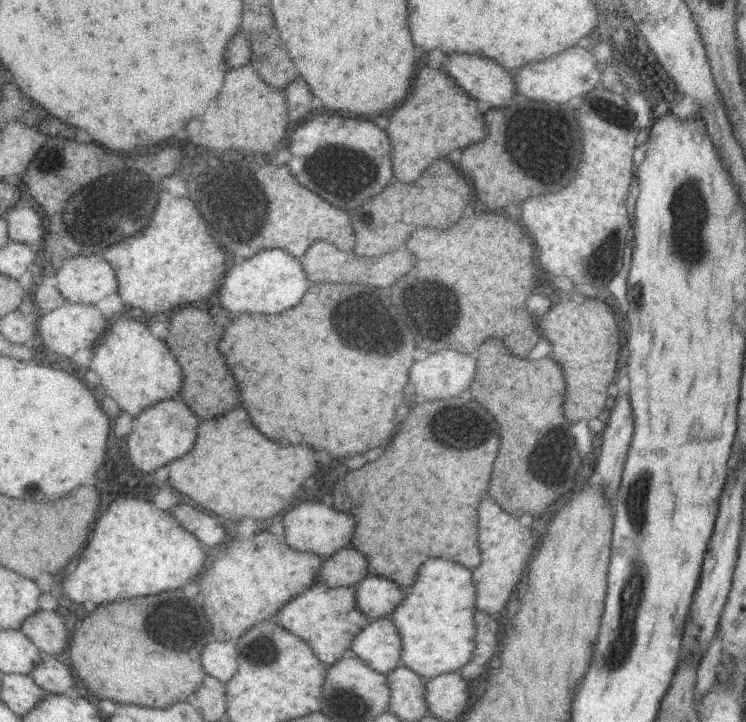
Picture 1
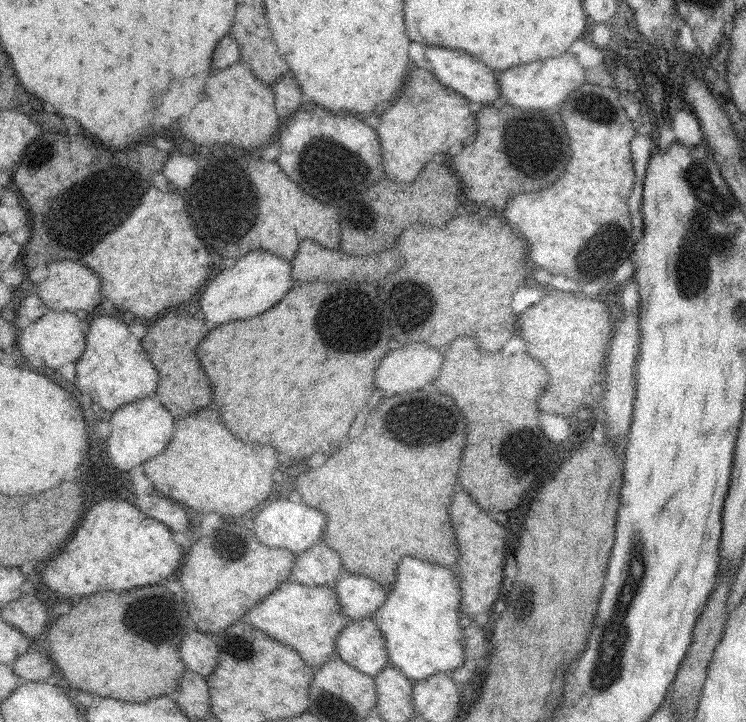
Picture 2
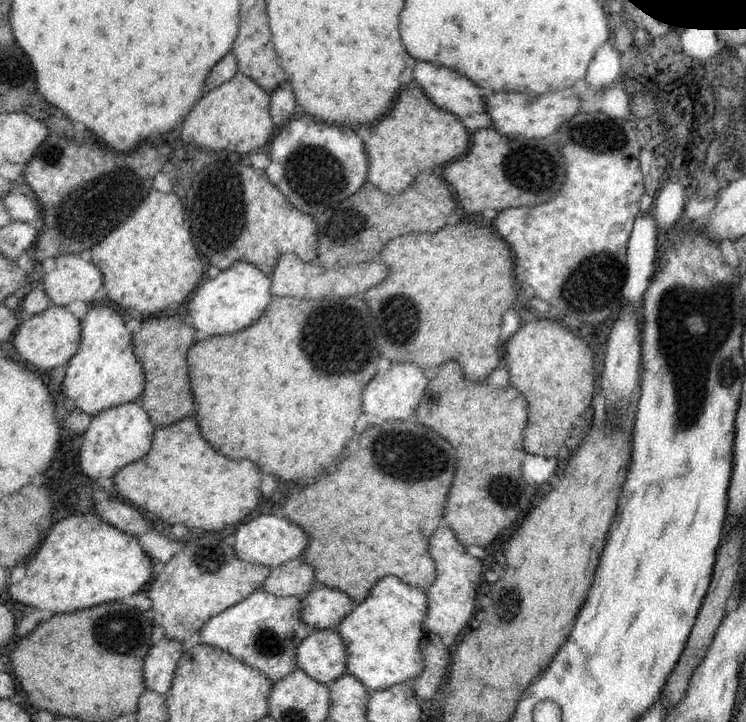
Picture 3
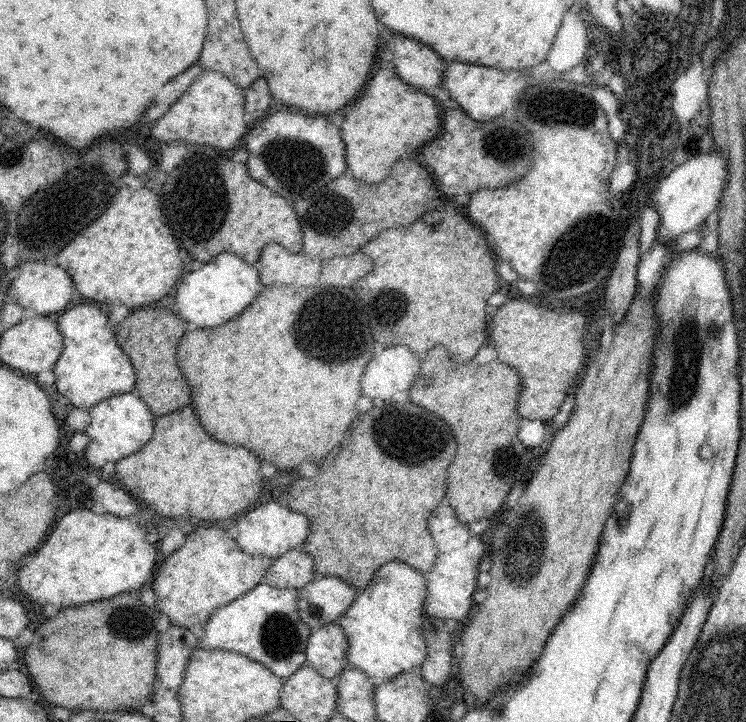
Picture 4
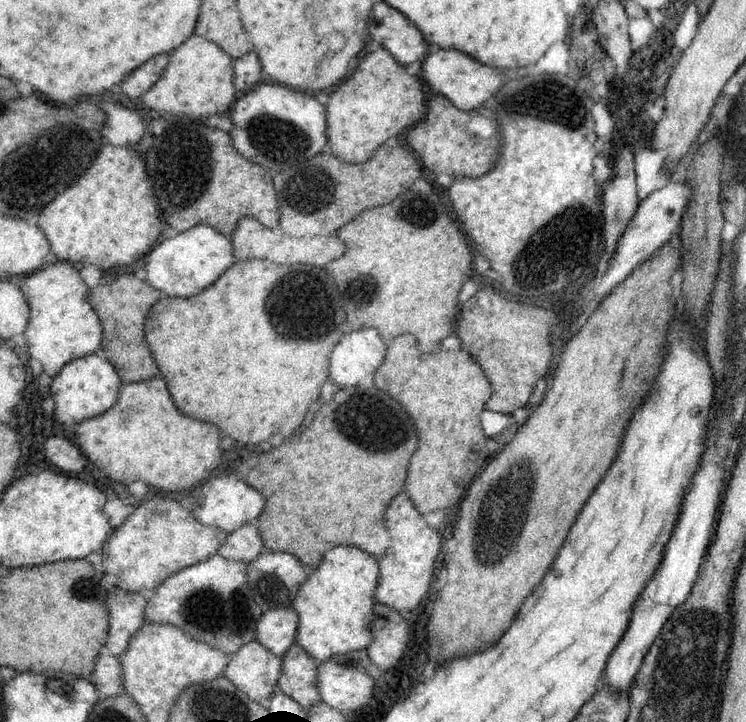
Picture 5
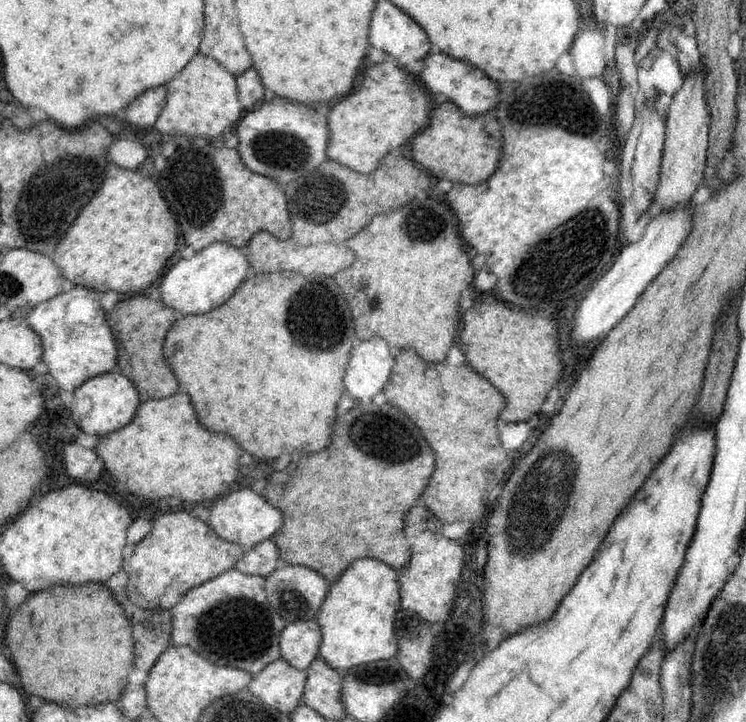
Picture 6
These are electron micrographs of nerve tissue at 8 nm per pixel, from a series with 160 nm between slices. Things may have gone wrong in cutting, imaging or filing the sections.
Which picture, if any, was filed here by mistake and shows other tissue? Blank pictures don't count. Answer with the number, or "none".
none

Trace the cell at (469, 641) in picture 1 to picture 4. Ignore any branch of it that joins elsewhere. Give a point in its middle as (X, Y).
(385, 626)

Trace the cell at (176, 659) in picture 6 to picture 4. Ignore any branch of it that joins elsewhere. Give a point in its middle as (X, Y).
(223, 690)

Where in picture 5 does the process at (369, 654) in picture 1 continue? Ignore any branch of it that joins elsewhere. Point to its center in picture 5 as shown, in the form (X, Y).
(276, 631)

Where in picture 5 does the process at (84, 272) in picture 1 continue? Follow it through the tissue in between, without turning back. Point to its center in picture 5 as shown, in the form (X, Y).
(15, 246)

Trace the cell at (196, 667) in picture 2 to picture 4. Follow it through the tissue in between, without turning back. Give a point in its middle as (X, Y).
(177, 646)

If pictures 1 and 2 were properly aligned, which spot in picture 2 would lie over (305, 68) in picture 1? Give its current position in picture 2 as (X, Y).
(304, 67)

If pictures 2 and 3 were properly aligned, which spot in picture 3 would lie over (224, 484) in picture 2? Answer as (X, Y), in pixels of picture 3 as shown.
(217, 500)

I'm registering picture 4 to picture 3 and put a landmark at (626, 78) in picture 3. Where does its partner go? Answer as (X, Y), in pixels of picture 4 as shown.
(594, 47)

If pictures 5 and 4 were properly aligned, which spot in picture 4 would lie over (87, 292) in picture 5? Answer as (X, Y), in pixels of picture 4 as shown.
(104, 327)

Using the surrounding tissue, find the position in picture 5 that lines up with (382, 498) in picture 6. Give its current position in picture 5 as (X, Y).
(352, 484)

